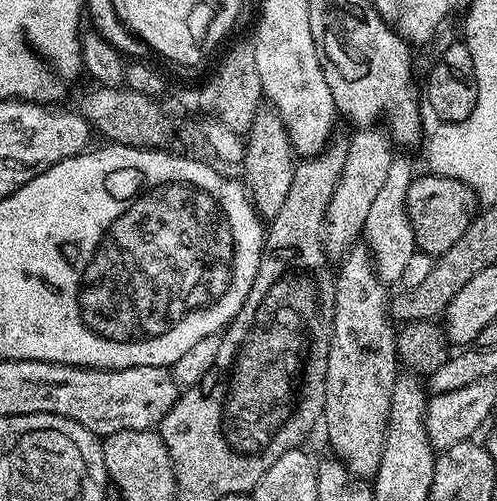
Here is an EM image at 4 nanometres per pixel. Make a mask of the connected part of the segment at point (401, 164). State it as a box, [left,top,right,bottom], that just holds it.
[363,157,418,284]

